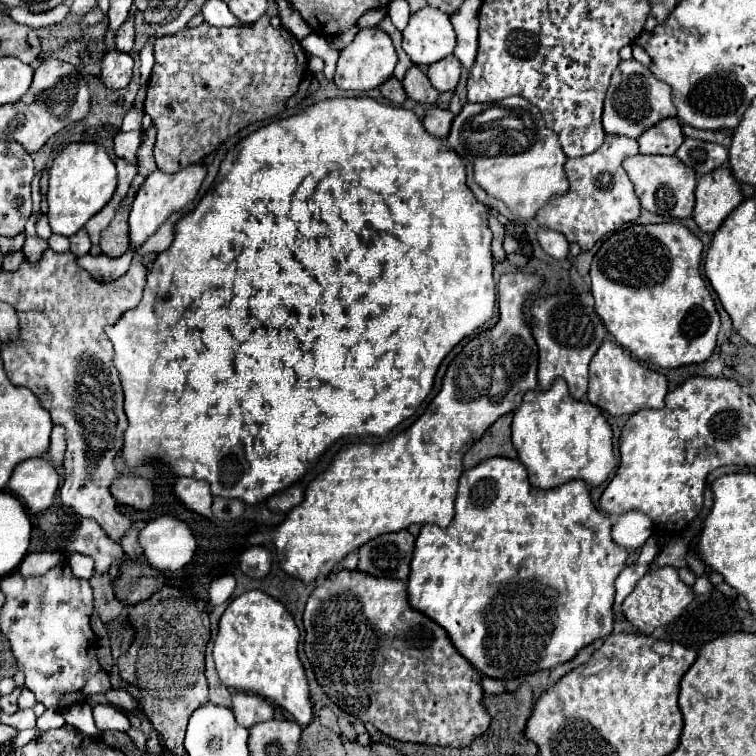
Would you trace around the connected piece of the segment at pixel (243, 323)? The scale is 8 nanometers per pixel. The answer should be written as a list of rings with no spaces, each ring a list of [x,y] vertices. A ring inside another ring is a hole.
[[[352,96],[352,98],[332,98],[332,100],[322,100],[310,108],[306,108],[300,114],[294,114],[290,118],[274,120],[268,126],[256,130],[248,138],[244,138],[240,144],[236,144],[226,158],[220,164],[218,176],[212,184],[212,188],[206,192],[206,196],[200,200],[196,210],[184,220],[176,224],[176,238],[170,246],[170,250],[158,254],[154,260],[152,270],[148,272],[146,286],[144,286],[144,296],[140,304],[134,310],[128,310],[124,318],[116,326],[108,326],[108,338],[114,344],[114,366],[120,374],[120,382],[124,388],[124,412],[128,416],[128,428],[124,432],[124,448],[122,448],[122,460],[128,468],[130,474],[134,474],[142,464],[150,462],[162,462],[168,466],[170,474],[174,476],[186,476],[186,478],[196,478],[196,480],[206,480],[210,484],[210,490],[214,496],[230,498],[230,500],[242,500],[244,504],[258,504],[266,498],[270,498],[276,492],[284,492],[290,488],[290,484],[298,482],[304,478],[306,472],[310,472],[320,456],[340,438],[344,436],[362,436],[362,434],[374,434],[374,436],[384,436],[388,434],[394,426],[398,426],[402,420],[410,418],[416,408],[422,404],[422,400],[428,396],[434,384],[436,370],[444,356],[466,336],[474,336],[494,314],[496,308],[496,284],[492,278],[492,252],[490,252],[490,242],[492,242],[492,232],[488,228],[488,208],[480,204],[470,188],[466,186],[466,166],[460,160],[460,156],[446,148],[440,146],[442,140],[432,138],[426,134],[422,122],[412,110],[406,108],[394,108],[388,104],[382,104],[374,98],[368,96]]]

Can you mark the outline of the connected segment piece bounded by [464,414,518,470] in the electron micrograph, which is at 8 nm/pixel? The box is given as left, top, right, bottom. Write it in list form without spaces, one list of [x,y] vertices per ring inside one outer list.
[[[504,414],[502,418],[496,420],[496,424],[484,434],[480,442],[476,442],[464,456],[464,470],[470,470],[478,466],[480,462],[494,458],[494,456],[504,456],[504,458],[516,458],[516,450],[510,440],[510,424],[512,424],[512,414]]]

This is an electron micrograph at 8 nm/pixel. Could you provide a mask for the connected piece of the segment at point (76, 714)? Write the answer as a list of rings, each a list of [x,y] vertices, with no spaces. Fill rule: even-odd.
[[[74,704],[64,712],[64,718],[68,724],[76,726],[76,730],[80,730],[82,734],[90,736],[90,738],[100,738],[100,732],[94,724],[92,718],[92,708],[88,704]]]

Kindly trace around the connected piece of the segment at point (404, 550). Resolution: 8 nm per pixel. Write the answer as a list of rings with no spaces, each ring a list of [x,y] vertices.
[[[408,530],[382,534],[358,548],[358,570],[376,578],[408,580],[410,560],[414,552],[414,536]]]

